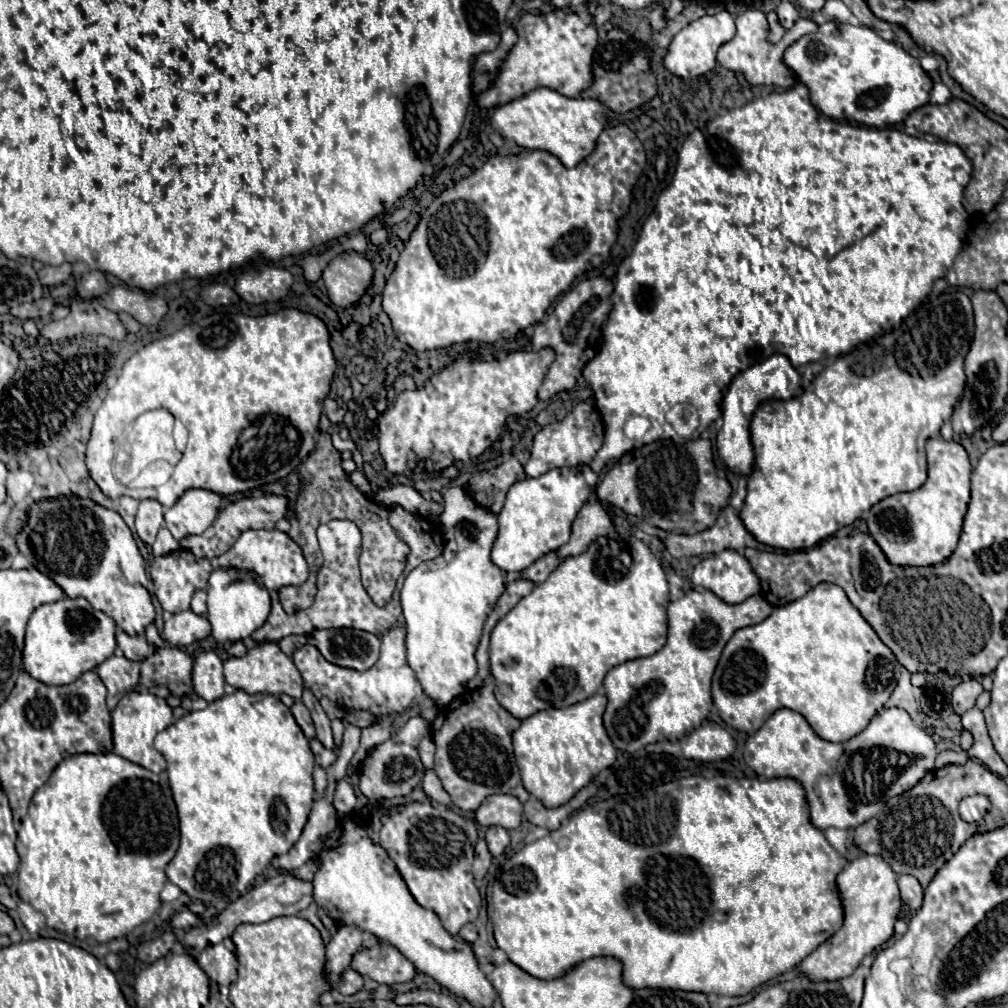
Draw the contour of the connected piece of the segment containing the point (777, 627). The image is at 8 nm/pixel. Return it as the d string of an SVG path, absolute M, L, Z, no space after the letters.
M820 583L804 597L784 607L774 607L762 623L738 629L732 635L722 651L712 679L714 705L722 721L738 731L754 733L774 711L788 707L804 715L804 719L822 739L832 743L848 741L858 735L878 713L878 707L872 703L870 689L864 681L870 663L864 645L876 643L884 645L878 641L874 629L860 615L860 611L848 601L846 593L834 583Z

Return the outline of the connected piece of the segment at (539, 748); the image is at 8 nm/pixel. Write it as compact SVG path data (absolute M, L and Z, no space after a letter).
M596 693L588 697L586 701L580 701L576 705L564 707L564 709L544 709L538 711L522 721L522 725L512 733L512 745L514 745L514 757L516 765L520 769L522 783L530 795L542 801L542 805L548 807L560 807L566 801L570 801L582 787L586 787L592 777L596 777L600 771L612 767L616 761L616 747L612 741L608 741L608 735L604 733L602 715L604 715L606 697L604 693Z

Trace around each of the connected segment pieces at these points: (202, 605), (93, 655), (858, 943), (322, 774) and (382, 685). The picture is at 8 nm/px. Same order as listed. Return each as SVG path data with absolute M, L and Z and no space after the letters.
M196 591L192 595L192 611L206 615L206 591Z
M84 597L40 605L26 627L26 645L24 645L24 669L46 685L68 685L76 681L82 673L96 669L106 661L114 649L116 623L102 611L96 611Z
M866 853L850 861L840 871L840 875L836 877L836 887L844 909L844 925L804 961L800 961L798 969L802 977L816 983L848 977L860 965L864 955L872 953L876 947L884 945L892 937L894 921L902 907L896 877L898 875L892 873L890 865L882 857Z
M316 765L313 771L313 780L315 792L318 796L321 796L328 785L326 769Z
M392 627L390 631L386 631L382 635L380 657L366 671L356 671L356 669L334 665L334 663L326 661L314 645L304 645L298 651L294 651L292 661L294 661L296 669L302 673L304 687L312 689L312 693L318 699L328 697L330 701L336 701L344 709L370 711L376 719L380 719L378 715L384 717L384 715L404 713L416 695L418 681L404 657L404 629L402 627Z

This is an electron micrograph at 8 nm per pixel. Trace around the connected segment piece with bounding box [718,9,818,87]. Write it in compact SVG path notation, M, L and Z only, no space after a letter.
M750 9L744 11L736 17L736 35L724 43L718 49L718 63L734 73L742 73L746 77L748 83L752 85L778 85L778 87L790 87L796 83L796 75L782 63L782 55L786 51L788 45L792 45L794 41L798 41L802 35L816 31L816 23L810 19L800 19L794 23L794 27L790 31L786 31L786 35L774 45L768 43L768 23L766 23L766 15L758 9Z

